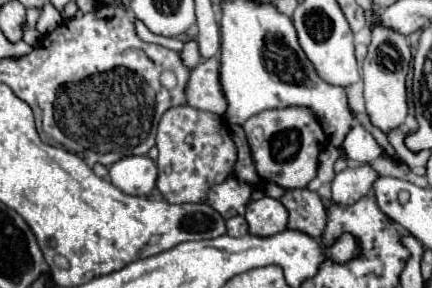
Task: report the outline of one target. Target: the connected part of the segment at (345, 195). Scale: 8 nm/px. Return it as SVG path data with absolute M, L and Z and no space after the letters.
M370 165L344 169L332 181L332 201L338 205L356 203L358 199L362 199L372 189L372 183L378 177L380 175Z

